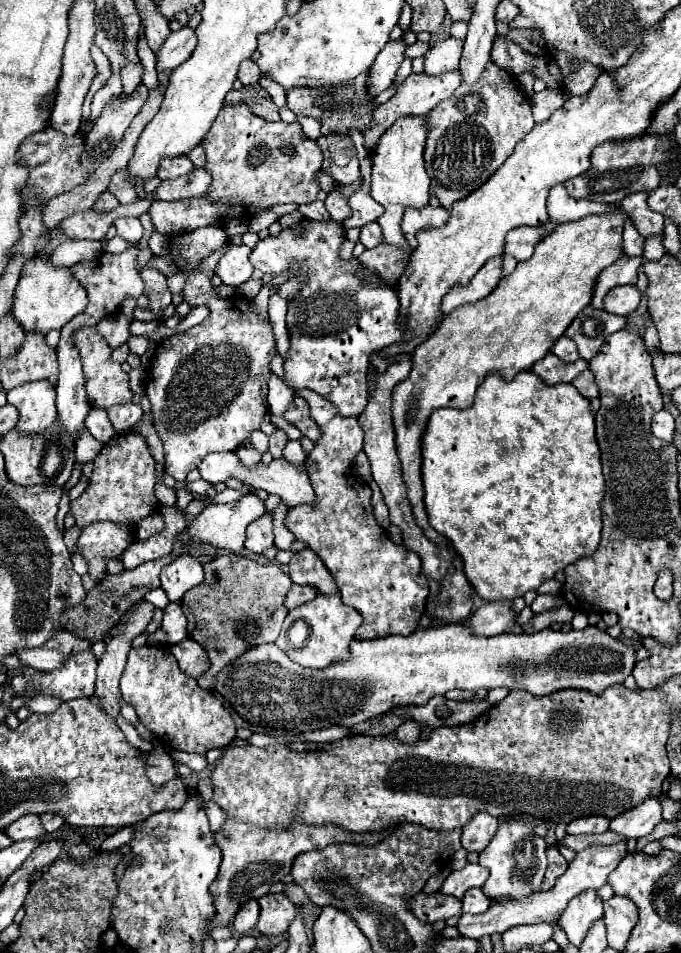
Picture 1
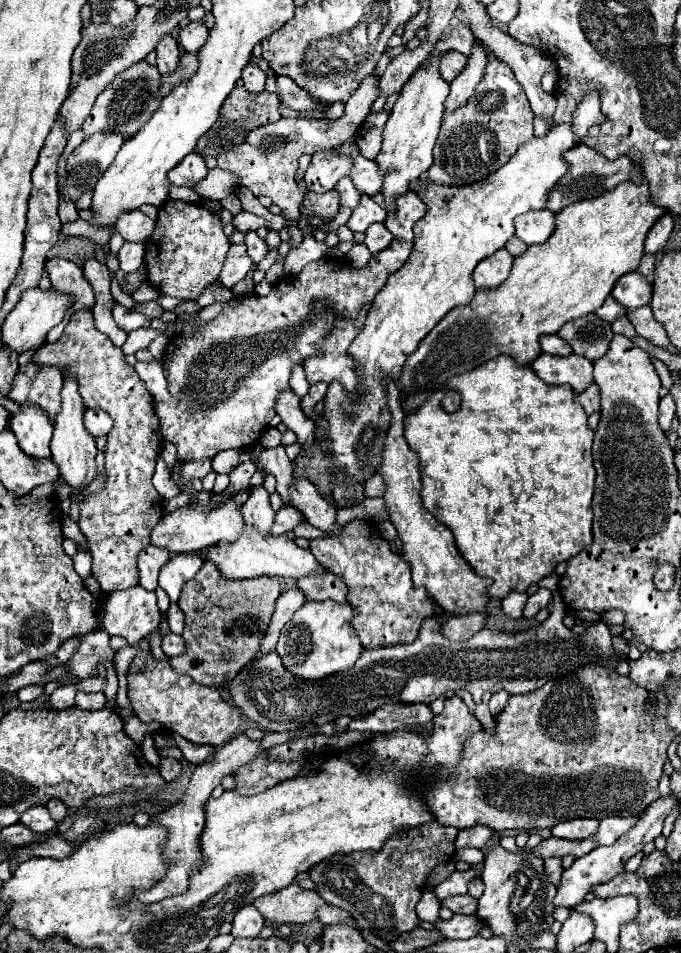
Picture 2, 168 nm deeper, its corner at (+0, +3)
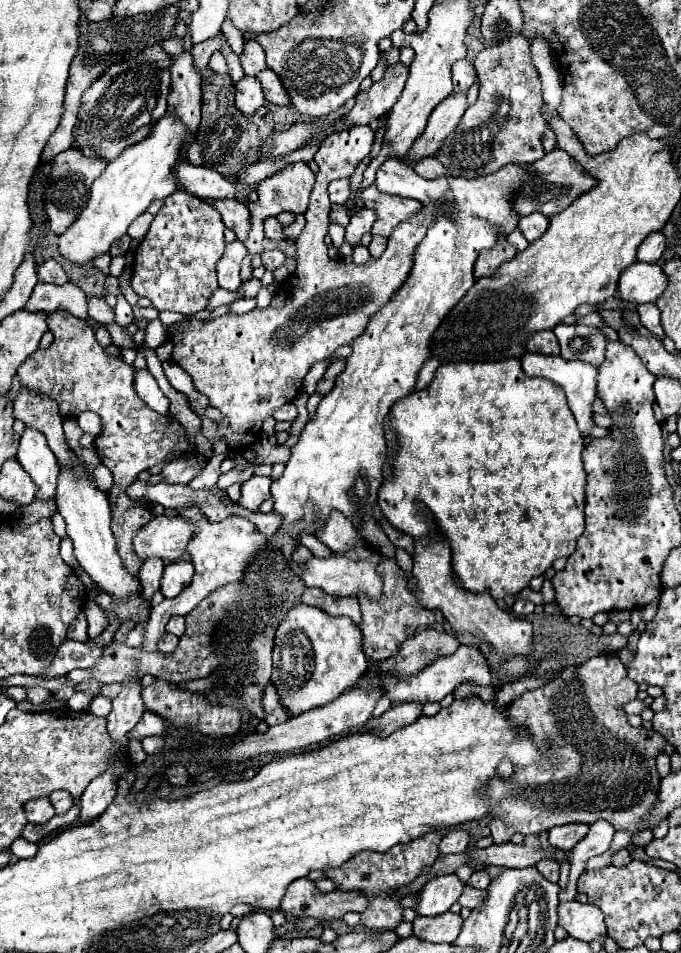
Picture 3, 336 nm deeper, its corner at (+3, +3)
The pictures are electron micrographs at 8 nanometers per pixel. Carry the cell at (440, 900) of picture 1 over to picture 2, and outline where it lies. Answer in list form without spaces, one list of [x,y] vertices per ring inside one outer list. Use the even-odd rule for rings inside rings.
[[[462,894],[462,896],[452,896],[452,898],[444,900],[442,906],[450,908],[456,914],[474,914],[476,906],[478,906],[478,900],[472,898],[470,894]]]

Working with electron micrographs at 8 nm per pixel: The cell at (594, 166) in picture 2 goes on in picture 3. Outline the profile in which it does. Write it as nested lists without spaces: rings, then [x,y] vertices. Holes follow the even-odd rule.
[[[559,148],[545,154],[541,160],[525,166],[535,174],[535,178],[523,184],[515,194],[515,210],[519,212],[519,216],[527,216],[533,212],[541,212],[545,216],[559,214],[567,206],[571,206],[583,192],[589,192],[591,188],[597,186],[597,178],[589,176],[589,172],[585,172],[573,156]]]

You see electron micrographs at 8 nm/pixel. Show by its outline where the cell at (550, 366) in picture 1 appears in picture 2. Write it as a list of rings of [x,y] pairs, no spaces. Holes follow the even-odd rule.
[[[540,354],[532,364],[532,370],[542,378],[546,384],[568,384],[572,386],[574,394],[580,394],[594,382],[592,378],[592,362],[584,356],[552,356]]]

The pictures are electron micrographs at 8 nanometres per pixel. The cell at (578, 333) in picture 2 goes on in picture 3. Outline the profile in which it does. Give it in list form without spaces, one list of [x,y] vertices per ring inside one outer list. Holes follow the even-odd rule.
[[[559,324],[555,336],[561,344],[561,356],[565,360],[583,360],[591,366],[599,366],[605,360],[605,334],[595,326],[585,324]]]

